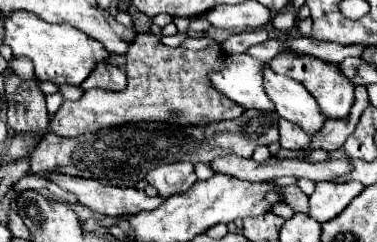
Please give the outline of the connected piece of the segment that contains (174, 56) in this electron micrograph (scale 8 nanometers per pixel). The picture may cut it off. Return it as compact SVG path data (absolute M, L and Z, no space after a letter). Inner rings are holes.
M140 33L130 45L126 57L128 87L120 93L90 89L78 101L64 101L58 113L50 119L50 129L54 135L78 137L88 131L100 131L122 123L140 121L202 127L206 123L236 119L244 111L244 107L238 107L238 103L230 103L230 99L218 95L218 91L210 87L210 79L206 79L206 75L214 71L214 67L218 67L218 63L222 63L222 59L226 57L218 43L212 43L202 51L190 51L184 47L166 47L156 35Z

